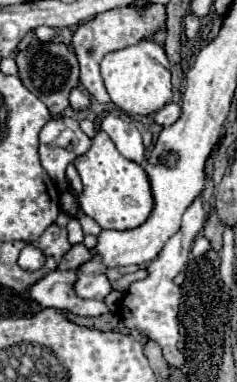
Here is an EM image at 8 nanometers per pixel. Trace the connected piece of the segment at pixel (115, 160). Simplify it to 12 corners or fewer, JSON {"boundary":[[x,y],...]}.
{"boundary":[[98,130],[74,160],[86,216],[100,228],[146,222],[154,198],[142,166]]}

